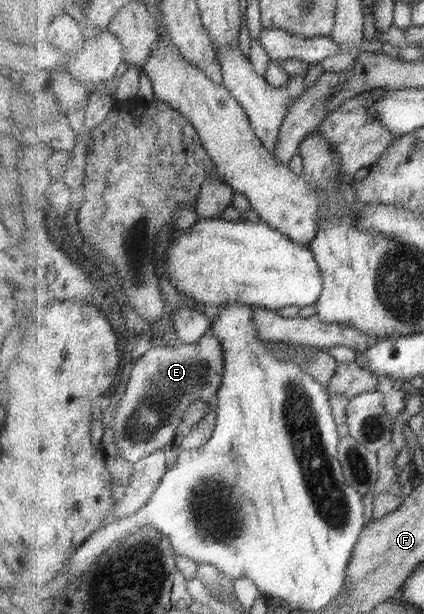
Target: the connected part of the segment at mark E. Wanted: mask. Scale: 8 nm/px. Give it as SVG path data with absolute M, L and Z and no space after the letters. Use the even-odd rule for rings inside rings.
M209 332L198 343L182 344L177 342L173 346L152 347L134 365L129 375L129 382L126 383L124 395L119 403L112 407L114 411L114 437L116 446L122 453L122 458L135 465L141 459L150 454L158 452L166 445L174 443L176 429L184 421L182 413L190 406L194 406L200 400L212 402L215 400L219 387L222 385L225 368L225 353L222 349L222 342Z

